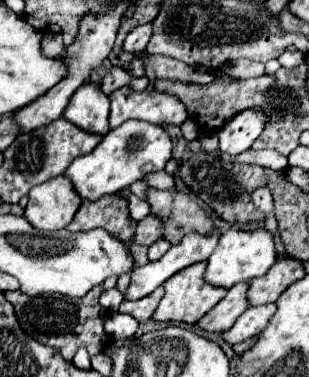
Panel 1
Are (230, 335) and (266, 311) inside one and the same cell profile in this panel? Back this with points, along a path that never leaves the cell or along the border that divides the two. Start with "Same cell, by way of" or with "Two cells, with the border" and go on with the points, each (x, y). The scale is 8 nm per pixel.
Same cell, by way of (245, 330)

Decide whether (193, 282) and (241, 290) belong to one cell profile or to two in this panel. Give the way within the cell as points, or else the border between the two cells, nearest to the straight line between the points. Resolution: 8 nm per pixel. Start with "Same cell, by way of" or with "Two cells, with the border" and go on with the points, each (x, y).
Two cells, with the border (197, 323), (205, 314), (207, 314), (207, 312), (209, 312), (209, 310), (211, 310), (211, 308), (214, 308), (223, 298), (225, 298), (228, 289)

